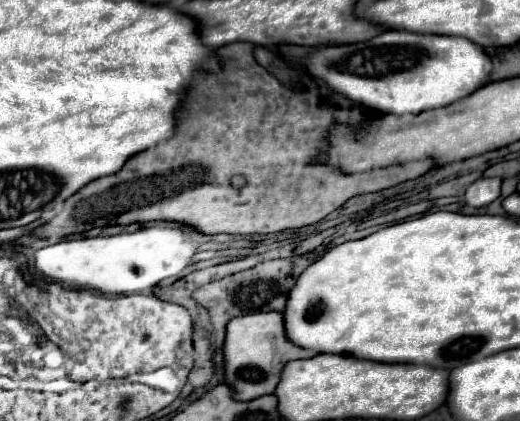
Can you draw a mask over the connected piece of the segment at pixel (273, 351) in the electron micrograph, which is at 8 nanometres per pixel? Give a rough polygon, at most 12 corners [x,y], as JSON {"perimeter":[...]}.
{"perimeter":[[282,312],[230,320],[236,400],[274,394],[286,362],[316,356],[286,338]]}

